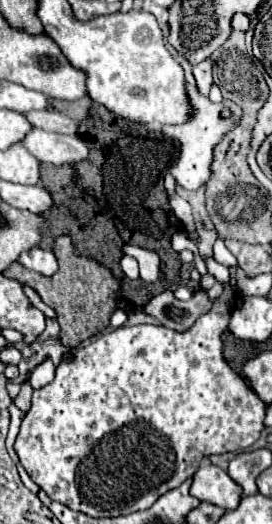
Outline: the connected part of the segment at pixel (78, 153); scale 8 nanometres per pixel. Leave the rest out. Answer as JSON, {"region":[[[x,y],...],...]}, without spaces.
{"region":[[[33,129],[23,139],[23,145],[41,163],[51,163],[51,165],[75,165],[89,157],[89,145],[83,137],[49,133],[43,129]]]}

